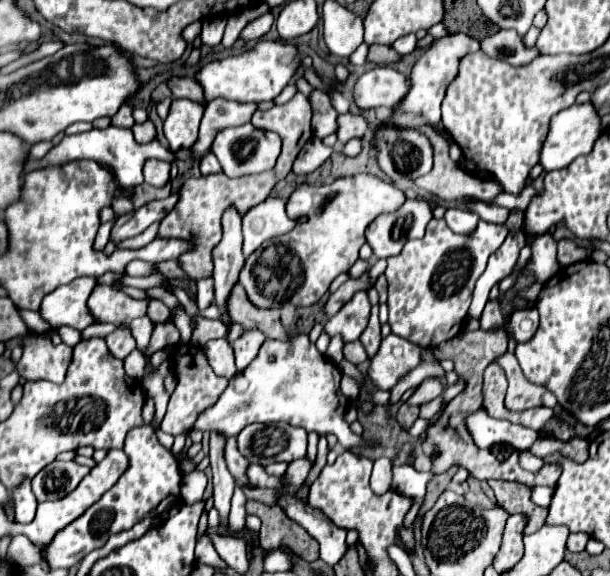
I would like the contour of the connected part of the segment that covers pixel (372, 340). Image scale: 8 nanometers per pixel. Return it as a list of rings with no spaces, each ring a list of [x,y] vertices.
[[[378,306],[372,308],[372,314],[370,314],[370,322],[368,322],[368,328],[364,330],[364,334],[360,336],[360,342],[366,346],[366,352],[368,356],[372,358],[378,348],[380,348],[380,340],[382,340],[382,334],[380,334],[380,320],[378,320]]]

